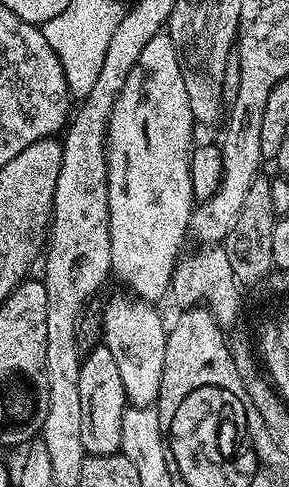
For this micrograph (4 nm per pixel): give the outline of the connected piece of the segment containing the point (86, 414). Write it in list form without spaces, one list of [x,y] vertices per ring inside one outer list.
[[[99,345],[85,352],[80,365],[80,441],[84,441],[87,455],[116,455],[122,450],[120,429],[122,418],[128,406],[124,381],[120,381],[120,369],[116,366],[116,357],[112,357],[112,349]]]

